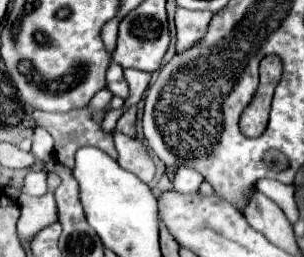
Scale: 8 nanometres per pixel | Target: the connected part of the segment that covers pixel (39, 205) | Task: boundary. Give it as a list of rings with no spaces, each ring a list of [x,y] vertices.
[[[46,193],[37,198],[21,195],[17,201],[21,209],[21,217],[17,223],[17,233],[31,241],[41,229],[57,221],[57,203],[53,193]]]

